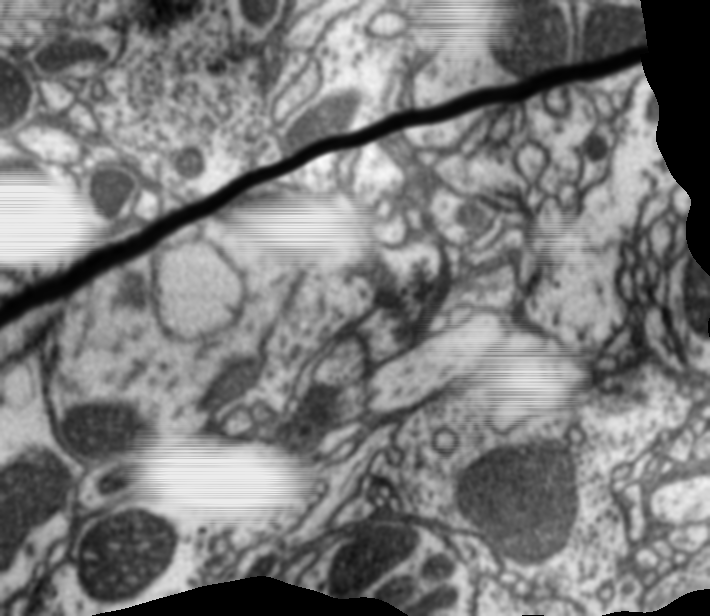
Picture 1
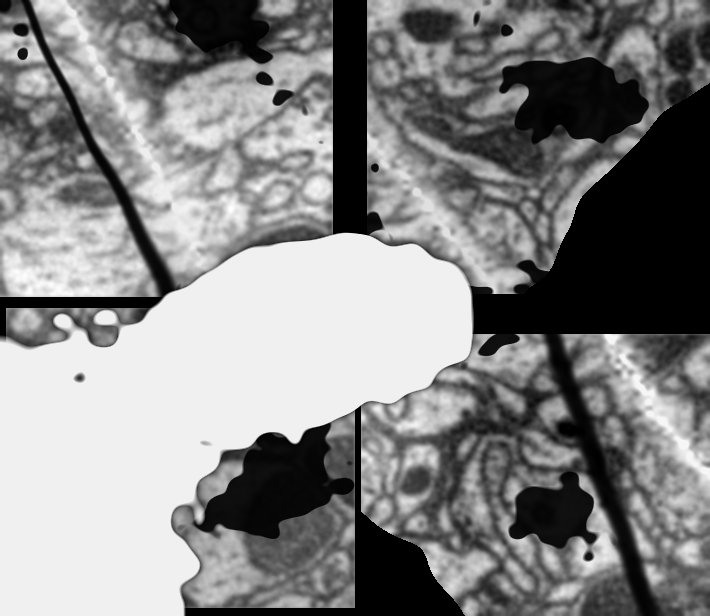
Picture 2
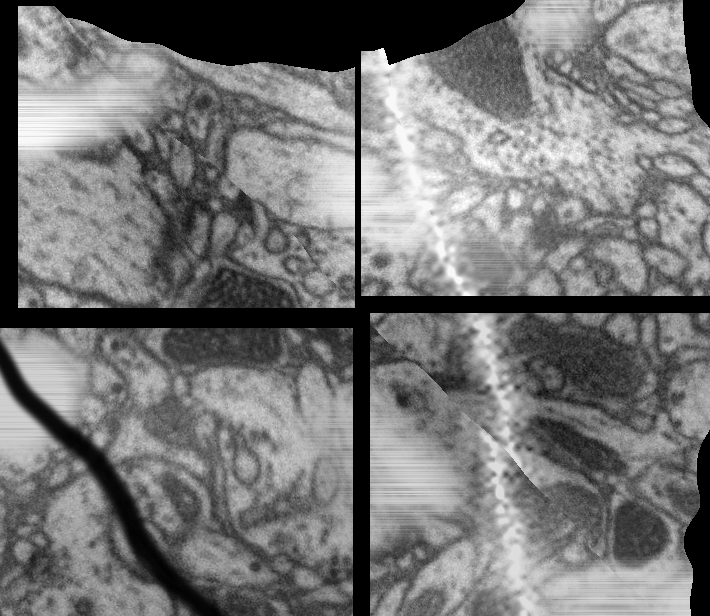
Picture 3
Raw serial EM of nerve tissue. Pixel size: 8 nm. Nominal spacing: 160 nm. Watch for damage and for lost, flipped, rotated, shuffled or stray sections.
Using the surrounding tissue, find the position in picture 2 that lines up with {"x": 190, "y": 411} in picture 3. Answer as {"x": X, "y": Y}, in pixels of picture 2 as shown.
{"x": 680, "y": 398}

